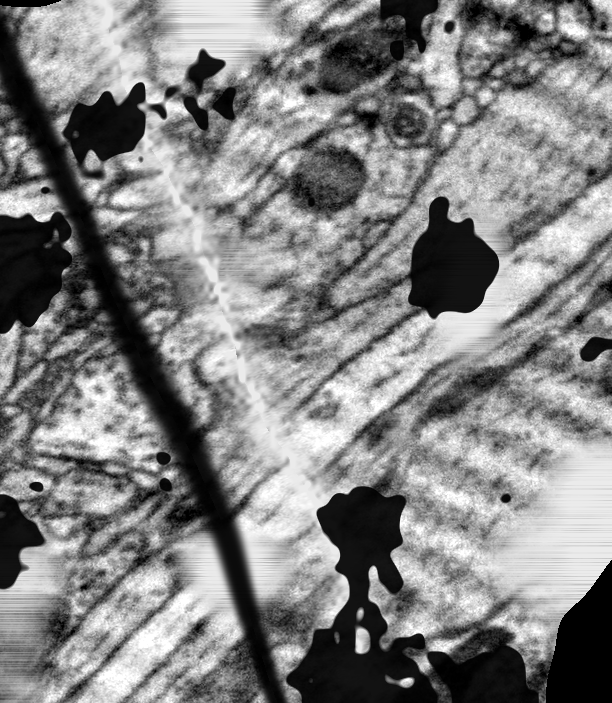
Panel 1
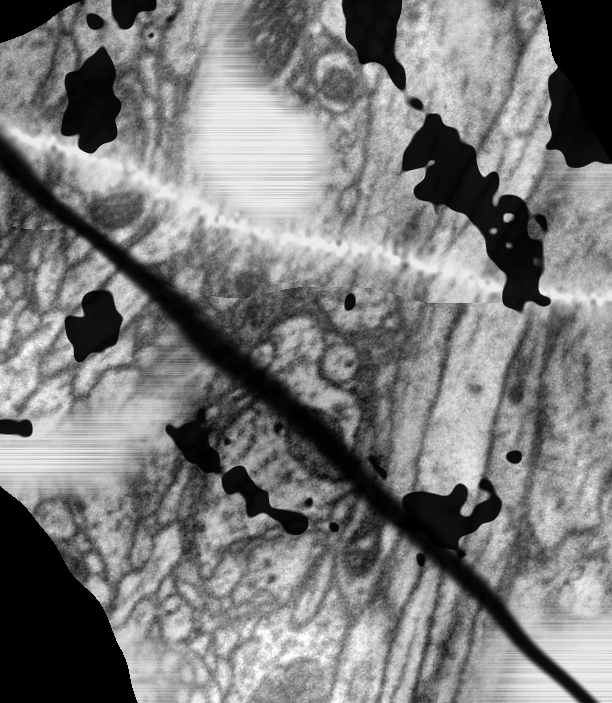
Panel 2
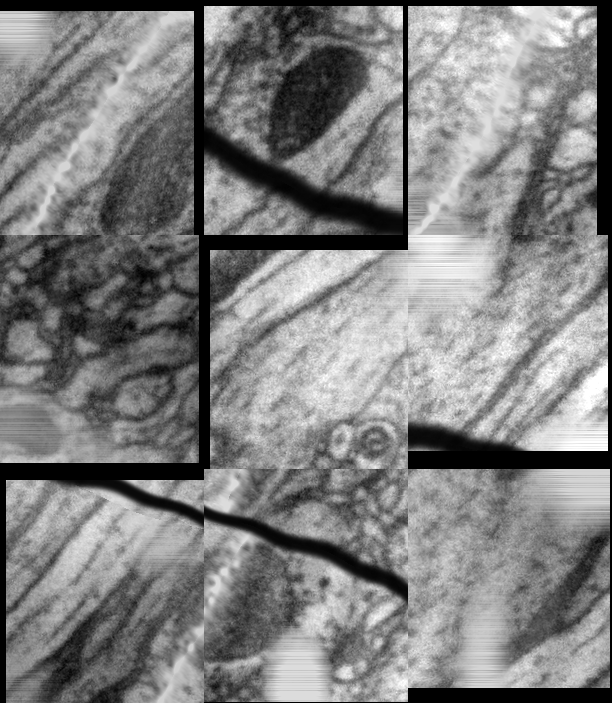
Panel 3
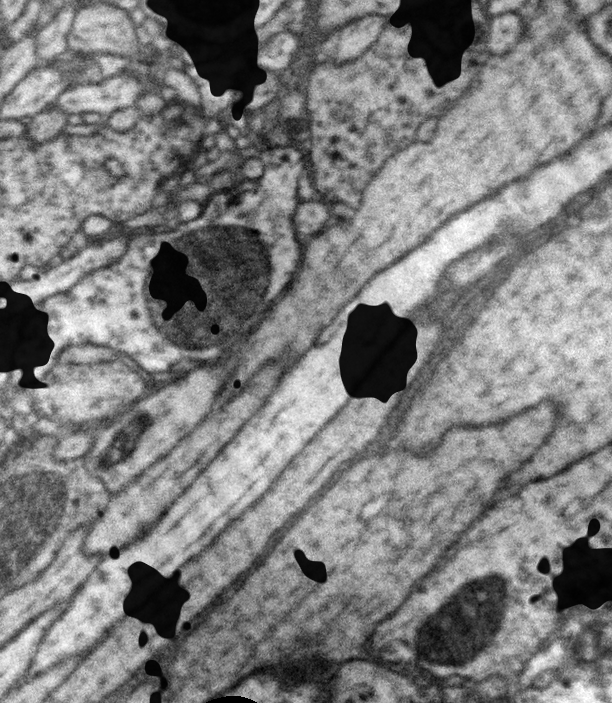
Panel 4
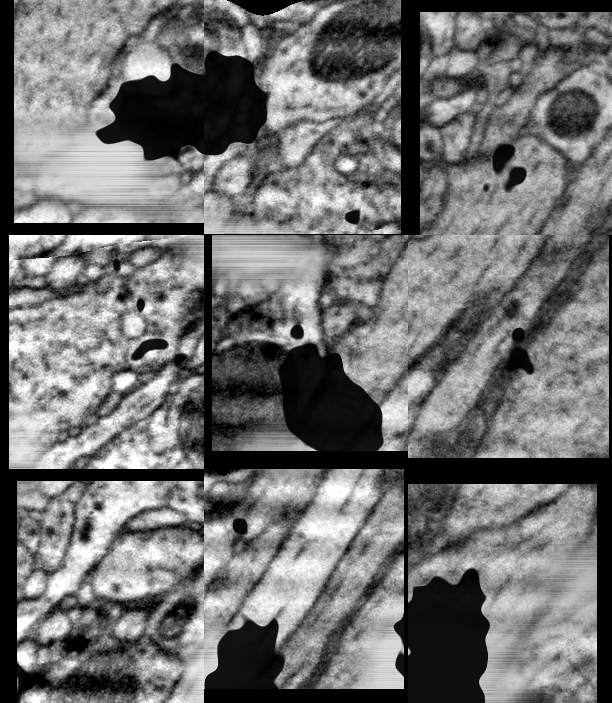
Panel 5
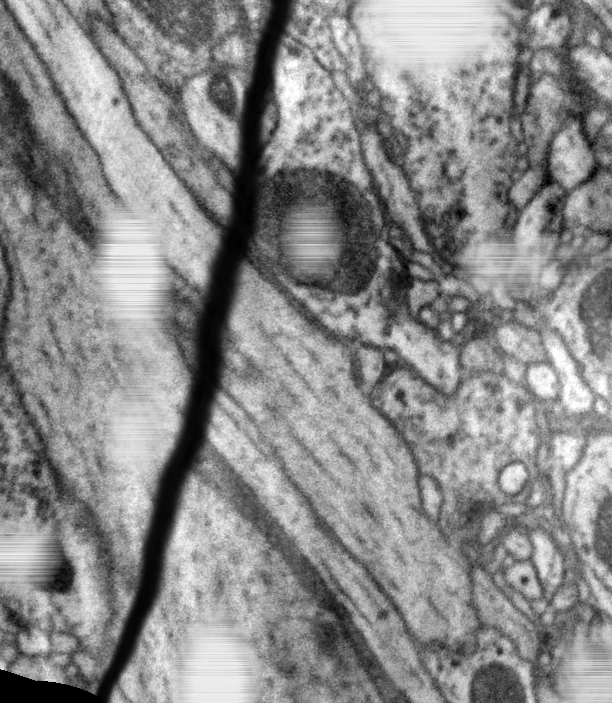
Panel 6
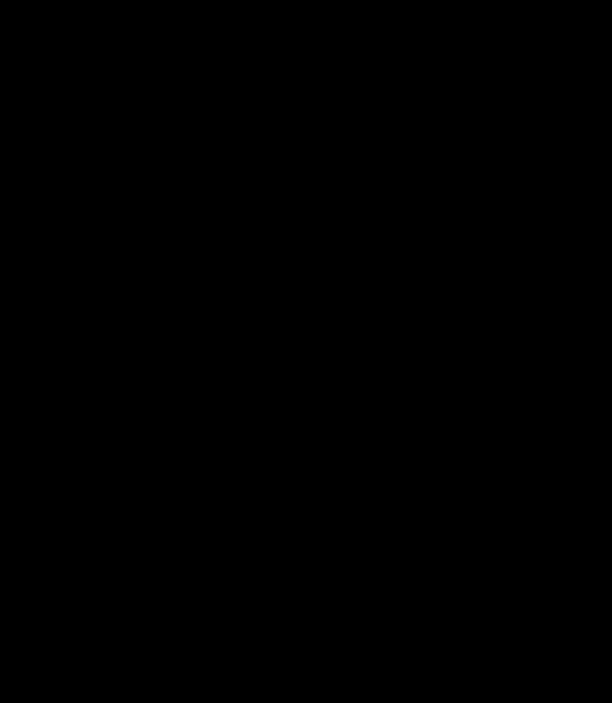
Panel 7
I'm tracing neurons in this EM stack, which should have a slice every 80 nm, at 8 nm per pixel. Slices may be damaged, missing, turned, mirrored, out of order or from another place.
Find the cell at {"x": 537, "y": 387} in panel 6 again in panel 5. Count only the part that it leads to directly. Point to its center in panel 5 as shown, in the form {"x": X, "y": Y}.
{"x": 233, "y": 178}

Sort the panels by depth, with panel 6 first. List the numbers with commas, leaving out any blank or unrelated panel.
6, 5, 4, 3, 2, 1

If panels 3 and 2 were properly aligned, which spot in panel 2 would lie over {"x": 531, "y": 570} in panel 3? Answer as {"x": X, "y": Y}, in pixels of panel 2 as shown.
{"x": 587, "y": 337}

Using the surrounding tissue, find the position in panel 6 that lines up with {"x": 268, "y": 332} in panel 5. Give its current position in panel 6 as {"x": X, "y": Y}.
{"x": 380, "y": 287}

